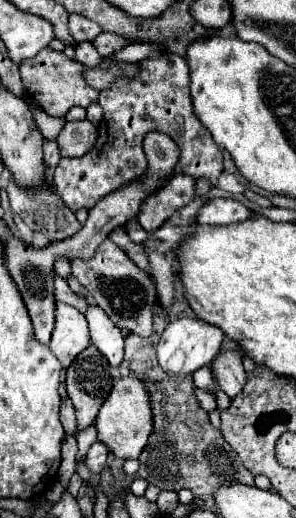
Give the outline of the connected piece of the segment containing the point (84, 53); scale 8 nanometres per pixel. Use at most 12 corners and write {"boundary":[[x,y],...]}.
{"boundary":[[90,42],[76,46],[76,60],[88,68],[100,64],[100,54]]}

